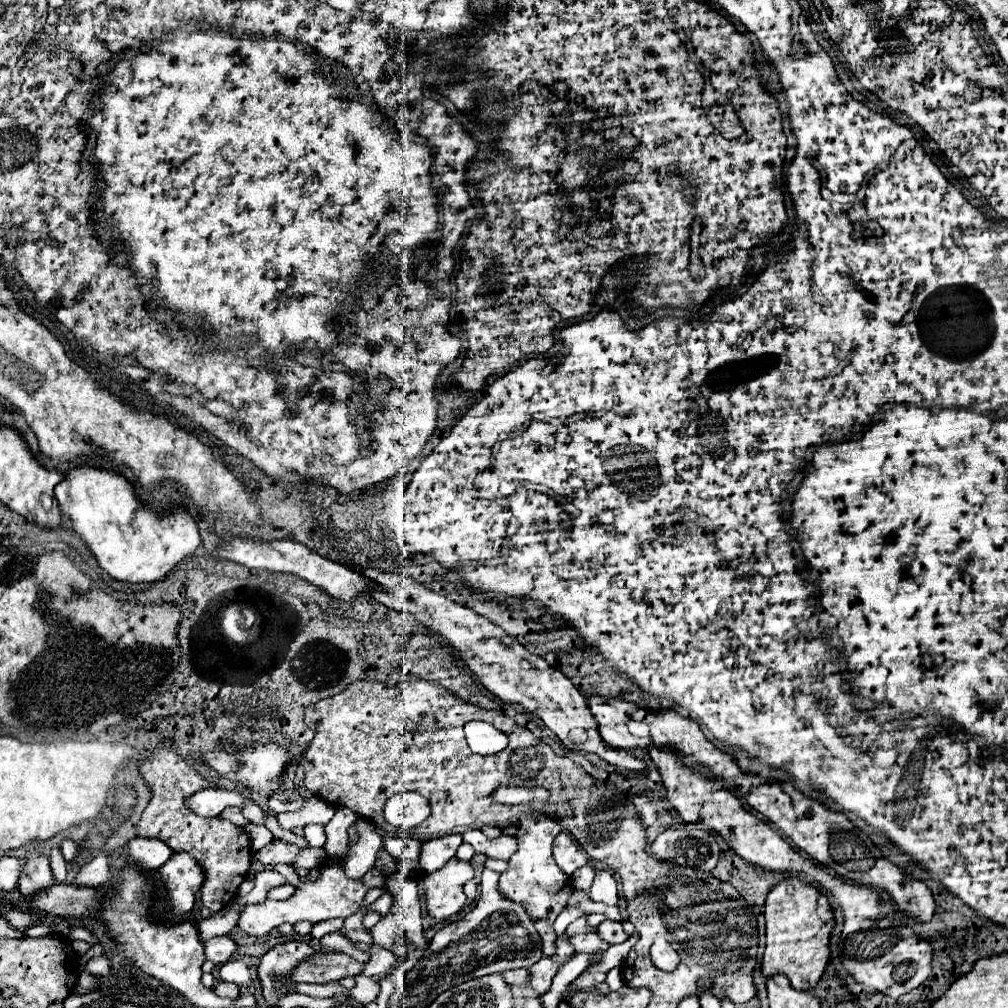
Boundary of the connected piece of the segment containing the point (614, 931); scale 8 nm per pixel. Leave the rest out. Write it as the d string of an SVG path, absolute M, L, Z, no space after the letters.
M604 921L604 923L600 923L600 927L598 927L598 935L602 937L602 939L606 939L610 945L616 945L616 943L624 943L630 935L622 929L622 923L618 923L618 921Z

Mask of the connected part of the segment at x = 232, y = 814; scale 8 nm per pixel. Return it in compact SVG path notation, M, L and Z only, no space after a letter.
M226 807L222 813L220 813L222 819L228 819L230 823L238 825L238 827L246 827L248 825L248 819L244 819L244 815L240 813L238 807Z

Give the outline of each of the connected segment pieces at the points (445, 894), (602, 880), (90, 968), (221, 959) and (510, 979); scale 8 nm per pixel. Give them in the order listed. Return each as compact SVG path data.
M452 859L448 861L442 869L434 871L434 873L428 873L424 875L424 881L426 881L426 893L428 893L428 913L436 919L448 919L456 913L460 913L466 905L466 895L462 891L464 883L474 878L474 868L470 863L466 861L460 861L460 859Z
M598 871L590 889L592 901L602 901L610 905L618 905L618 885L610 871Z
M102 955L102 957L90 959L90 961L84 965L84 969L86 969L90 975L94 975L94 977L108 977L108 975L112 975L112 961Z
M220 935L220 937L212 937L206 943L206 957L214 963L214 965L222 965L226 963L232 953L236 951L236 943L228 937L228 935Z
M512 969L512 971L506 971L502 975L504 975L508 985L524 985L530 979L530 971L528 969Z

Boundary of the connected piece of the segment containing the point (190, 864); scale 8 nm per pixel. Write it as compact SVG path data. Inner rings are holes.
M174 853L158 871L156 879L168 887L172 919L184 919L196 901L196 893L204 883L200 863L192 861L188 853Z

